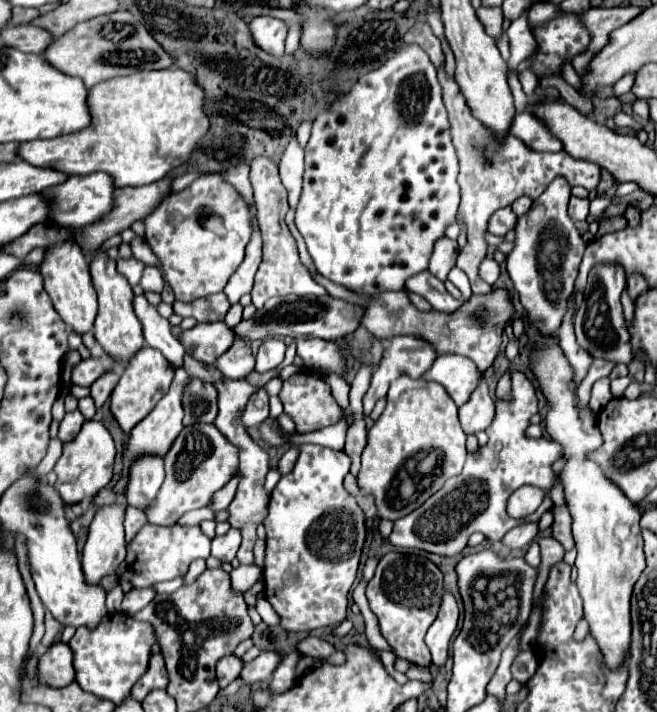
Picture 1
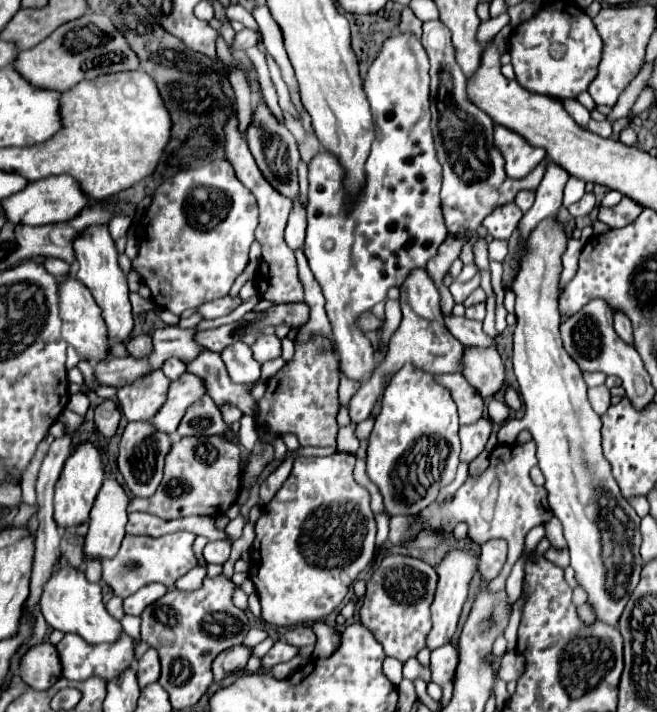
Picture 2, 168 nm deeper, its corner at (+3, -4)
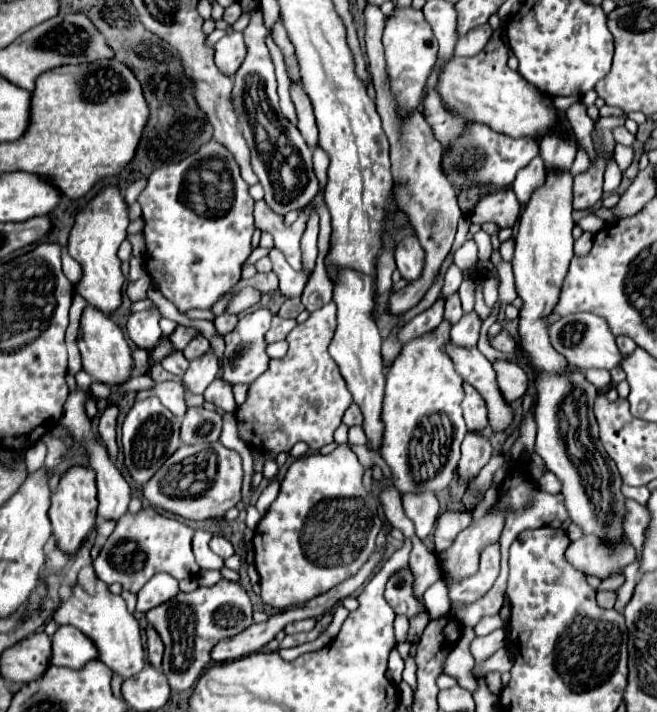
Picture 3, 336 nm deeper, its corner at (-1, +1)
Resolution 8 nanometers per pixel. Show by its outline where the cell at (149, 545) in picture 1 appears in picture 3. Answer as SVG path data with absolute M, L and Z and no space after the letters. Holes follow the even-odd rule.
M151 506L143 508L139 514L127 514L123 516L123 520L117 522L113 534L107 538L105 546L95 558L95 574L107 584L119 582L125 590L133 594L137 594L159 572L167 572L177 580L193 578L201 570L191 552L193 534L193 528L175 518L161 516Z

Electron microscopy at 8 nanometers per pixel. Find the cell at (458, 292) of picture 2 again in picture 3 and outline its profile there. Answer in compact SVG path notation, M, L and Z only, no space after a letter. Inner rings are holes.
M451 294L445 302L445 318L451 320L451 324L455 324L459 318L463 316L463 310L461 310L461 300L459 300L459 294Z

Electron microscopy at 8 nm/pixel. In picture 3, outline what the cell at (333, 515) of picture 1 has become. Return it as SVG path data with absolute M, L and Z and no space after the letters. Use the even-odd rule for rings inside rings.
M341 444L331 454L305 454L297 458L285 478L281 480L279 496L269 506L267 514L255 528L253 552L255 568L259 572L261 598L267 606L277 610L287 610L295 606L305 606L315 596L321 596L353 576L375 552L375 538L381 530L381 518L377 502L369 496L363 486L365 468L359 464L357 456L347 444Z

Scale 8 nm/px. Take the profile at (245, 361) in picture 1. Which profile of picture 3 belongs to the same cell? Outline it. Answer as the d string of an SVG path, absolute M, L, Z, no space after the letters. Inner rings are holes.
M265 308L253 310L249 314L245 314L239 324L235 326L235 330L231 330L229 334L225 334L225 360L223 360L223 378L229 384L251 384L257 376L261 376L267 366L269 366L269 356L265 354L265 332L271 326L271 318L273 314Z

